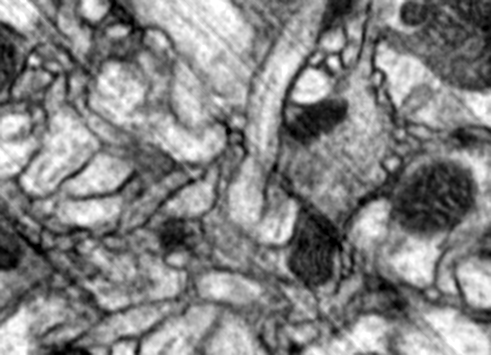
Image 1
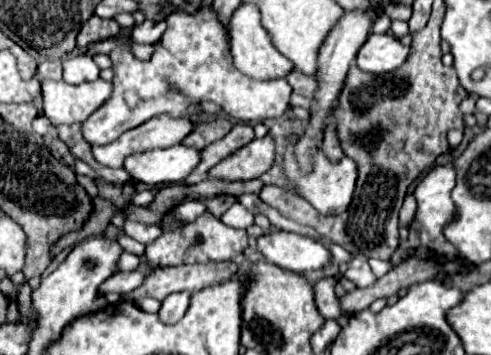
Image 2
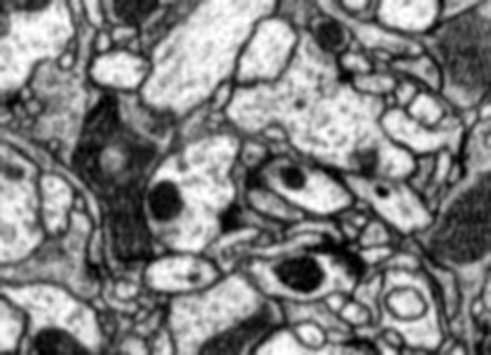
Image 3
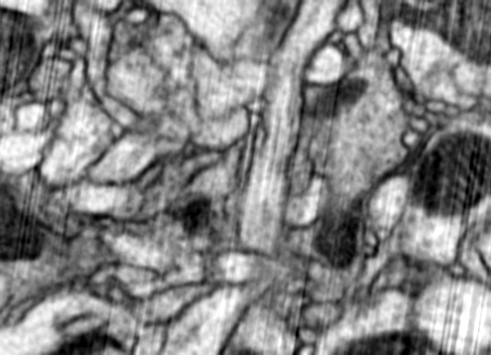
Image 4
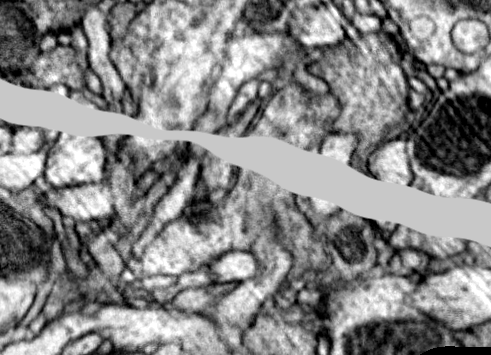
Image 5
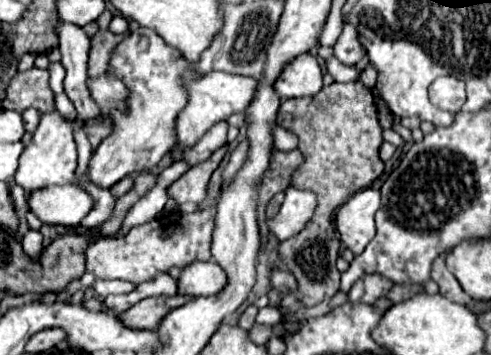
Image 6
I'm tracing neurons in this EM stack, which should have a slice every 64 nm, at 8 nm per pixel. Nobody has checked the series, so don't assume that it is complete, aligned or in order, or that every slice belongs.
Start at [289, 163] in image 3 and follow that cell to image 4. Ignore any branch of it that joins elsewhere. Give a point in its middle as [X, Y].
[86, 198]

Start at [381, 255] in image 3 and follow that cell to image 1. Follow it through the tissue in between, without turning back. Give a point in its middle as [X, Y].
[96, 285]

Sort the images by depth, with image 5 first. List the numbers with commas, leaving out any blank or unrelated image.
5, 6, 4, 1, 2, 3

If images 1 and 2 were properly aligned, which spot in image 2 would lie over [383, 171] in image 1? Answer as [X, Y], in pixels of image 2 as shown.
[444, 141]

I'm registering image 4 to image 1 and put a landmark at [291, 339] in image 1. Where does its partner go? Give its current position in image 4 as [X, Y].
[318, 319]

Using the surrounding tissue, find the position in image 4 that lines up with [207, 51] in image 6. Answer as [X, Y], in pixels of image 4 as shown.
[228, 39]

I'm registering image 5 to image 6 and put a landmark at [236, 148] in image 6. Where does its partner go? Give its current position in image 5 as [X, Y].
[268, 101]

